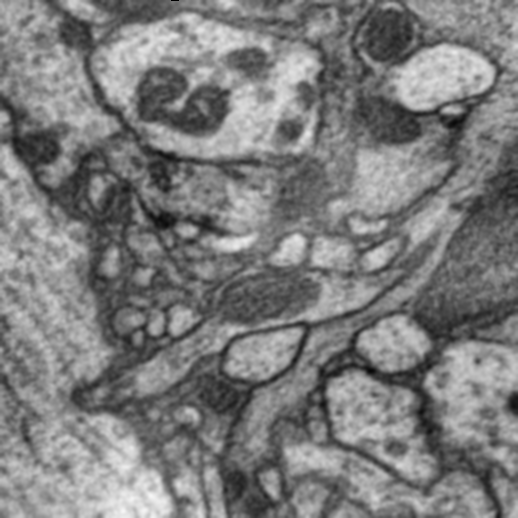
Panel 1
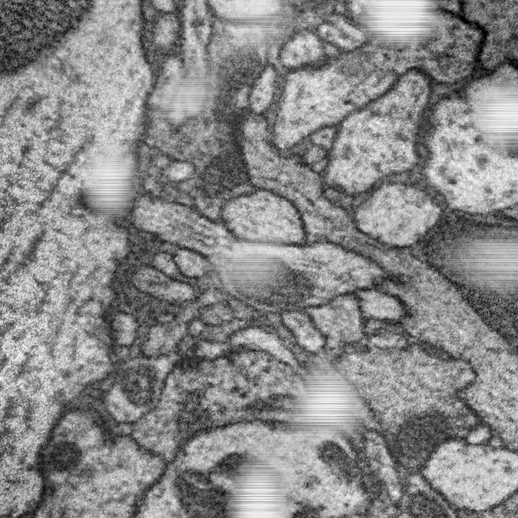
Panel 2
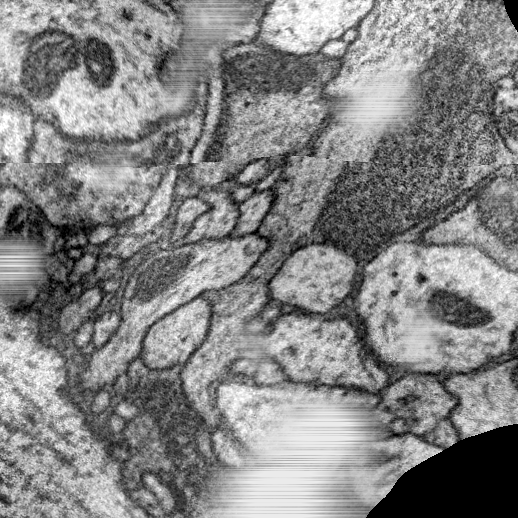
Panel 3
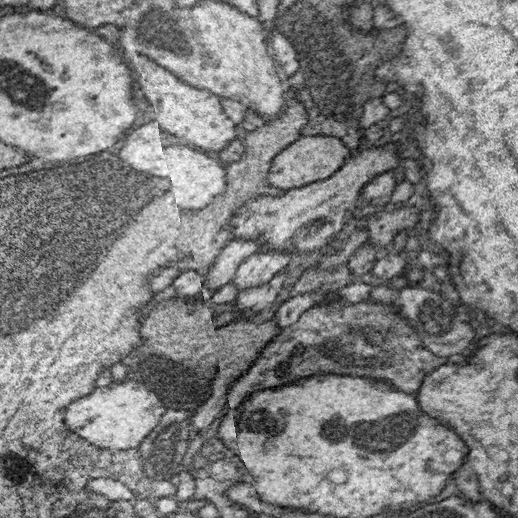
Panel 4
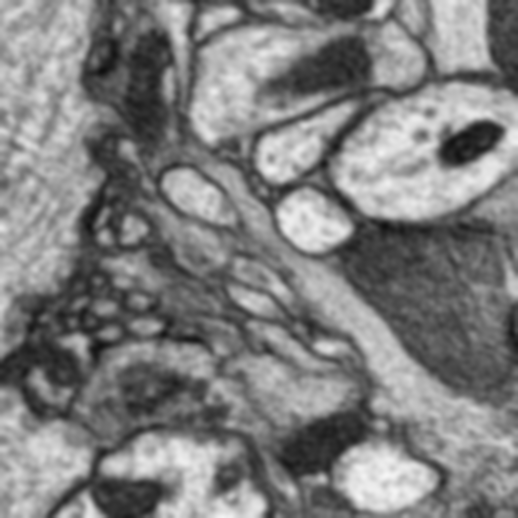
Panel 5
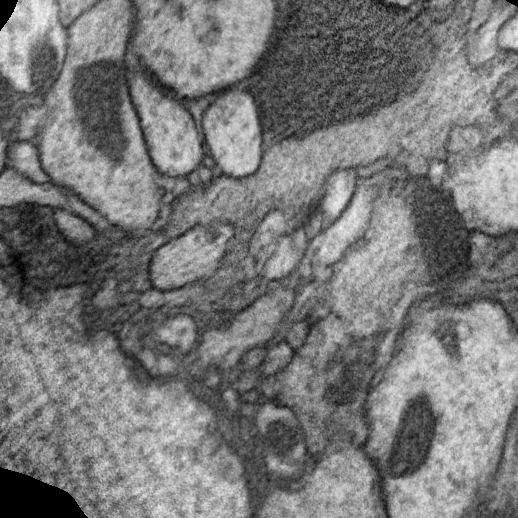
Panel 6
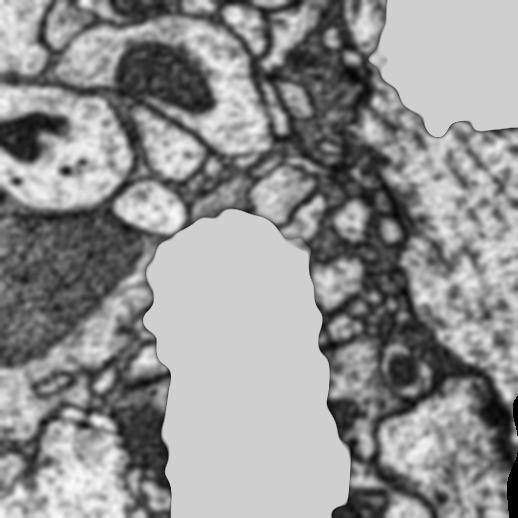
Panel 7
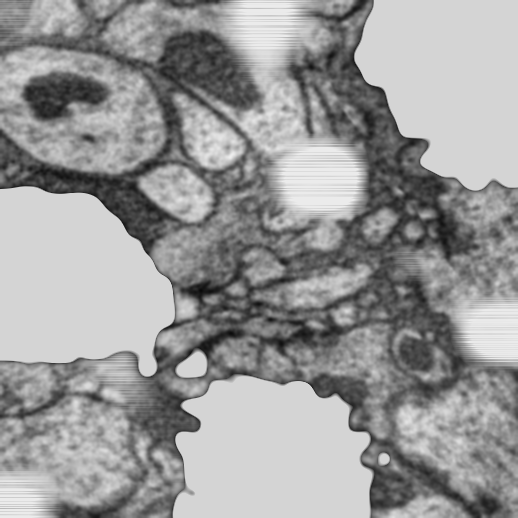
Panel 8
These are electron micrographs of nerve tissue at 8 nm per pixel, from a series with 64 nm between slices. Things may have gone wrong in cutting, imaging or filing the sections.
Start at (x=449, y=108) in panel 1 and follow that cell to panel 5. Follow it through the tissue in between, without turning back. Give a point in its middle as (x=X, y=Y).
(x=379, y=425)

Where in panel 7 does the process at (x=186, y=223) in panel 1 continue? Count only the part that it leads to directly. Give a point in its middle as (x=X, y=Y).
(x=342, y=328)

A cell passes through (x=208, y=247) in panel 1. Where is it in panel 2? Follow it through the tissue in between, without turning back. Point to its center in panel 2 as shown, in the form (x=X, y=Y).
(x=254, y=339)

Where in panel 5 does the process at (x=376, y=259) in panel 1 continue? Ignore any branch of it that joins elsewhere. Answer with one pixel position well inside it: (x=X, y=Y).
(x=263, y=278)

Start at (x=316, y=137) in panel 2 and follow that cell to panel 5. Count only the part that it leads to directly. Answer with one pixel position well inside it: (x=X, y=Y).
(x=246, y=144)

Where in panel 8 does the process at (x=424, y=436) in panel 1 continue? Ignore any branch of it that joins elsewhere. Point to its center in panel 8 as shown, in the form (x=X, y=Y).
(x=213, y=145)

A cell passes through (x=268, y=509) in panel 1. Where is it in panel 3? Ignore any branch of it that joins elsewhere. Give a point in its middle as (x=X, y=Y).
(x=168, y=433)

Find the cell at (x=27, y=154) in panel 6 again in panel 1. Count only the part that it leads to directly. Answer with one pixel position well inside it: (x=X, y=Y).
(x=309, y=500)

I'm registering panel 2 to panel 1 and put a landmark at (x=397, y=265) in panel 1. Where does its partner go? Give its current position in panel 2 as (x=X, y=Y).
(x=410, y=295)

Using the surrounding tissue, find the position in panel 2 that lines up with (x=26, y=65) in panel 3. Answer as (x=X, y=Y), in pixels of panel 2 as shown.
(x=179, y=501)

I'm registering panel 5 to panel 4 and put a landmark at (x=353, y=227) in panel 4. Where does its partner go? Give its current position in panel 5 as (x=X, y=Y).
(x=158, y=264)

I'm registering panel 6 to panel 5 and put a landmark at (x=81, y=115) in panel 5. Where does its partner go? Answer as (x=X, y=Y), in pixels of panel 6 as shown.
(x=48, y=327)

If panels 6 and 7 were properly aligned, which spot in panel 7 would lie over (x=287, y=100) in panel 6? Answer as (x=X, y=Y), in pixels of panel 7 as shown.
(x=100, y=247)

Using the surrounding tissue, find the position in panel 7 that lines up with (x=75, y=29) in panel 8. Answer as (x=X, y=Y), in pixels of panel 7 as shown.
(x=29, y=65)

